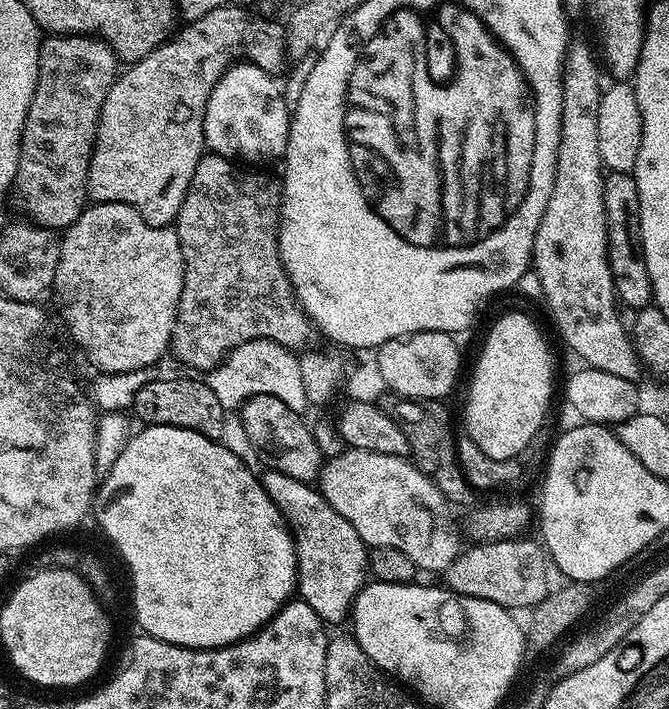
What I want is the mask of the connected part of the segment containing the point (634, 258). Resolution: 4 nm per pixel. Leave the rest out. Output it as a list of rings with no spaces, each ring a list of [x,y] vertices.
[[[611,172],[604,178],[604,213],[608,223],[608,260],[615,299],[621,305],[639,310],[653,303],[650,270],[640,246],[640,203],[632,172]]]

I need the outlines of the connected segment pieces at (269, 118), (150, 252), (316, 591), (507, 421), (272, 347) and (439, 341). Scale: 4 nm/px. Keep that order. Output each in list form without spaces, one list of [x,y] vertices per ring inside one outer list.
[[[236,62],[225,69],[211,91],[203,118],[205,147],[213,155],[248,164],[283,157],[289,142],[291,111],[275,80],[256,62]]]
[[[93,203],[85,207],[80,215],[70,227],[63,229],[60,236],[60,257],[58,258],[57,270],[54,272],[54,278],[50,289],[51,295],[56,295],[56,304],[60,307],[60,316],[64,319],[64,324],[68,327],[68,332],[72,335],[72,340],[88,355],[90,363],[96,367],[97,373],[102,372],[129,372],[130,370],[142,370],[159,365],[164,352],[169,351],[172,342],[172,331],[176,321],[176,307],[182,294],[182,282],[184,281],[184,263],[182,262],[182,246],[176,233],[175,227],[169,226],[159,228],[150,226],[134,210],[125,204],[98,204]]]
[[[271,470],[265,473],[262,483],[266,494],[270,494],[274,506],[278,506],[296,543],[296,588],[299,599],[305,600],[325,625],[333,626],[339,620],[347,621],[356,595],[369,579],[369,545],[312,484],[303,484],[298,478],[290,478],[290,474]]]
[[[508,312],[492,324],[484,349],[476,360],[472,381],[468,384],[468,401],[464,404],[464,424],[466,434],[474,438],[478,450],[495,460],[511,460],[545,427],[548,403],[552,400],[552,356],[548,344],[540,333],[540,328],[524,312]]]
[[[251,339],[228,353],[223,363],[205,375],[204,381],[228,412],[239,409],[251,397],[272,396],[292,412],[303,413],[308,405],[298,359],[291,349],[270,339]]]
[[[413,332],[411,336],[387,340],[375,349],[374,368],[384,380],[387,391],[405,400],[443,401],[460,376],[460,348],[456,340],[451,332]]]

